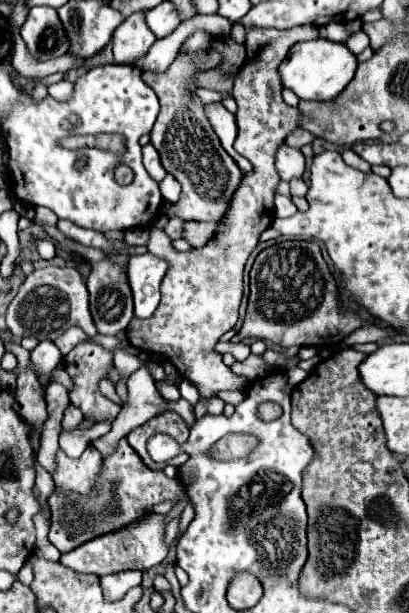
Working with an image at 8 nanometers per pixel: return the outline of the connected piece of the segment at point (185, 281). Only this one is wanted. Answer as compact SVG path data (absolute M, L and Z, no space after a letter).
M246 26L246 64L234 78L232 88L232 96L238 104L238 138L234 147L251 162L254 170L242 176L242 184L230 202L228 218L218 224L216 234L204 246L188 252L176 252L164 231L155 227L150 229L146 245L148 251L166 260L170 266L160 284L162 300L156 314L146 320L132 318L126 338L138 350L162 356L170 362L182 378L196 384L202 398L212 398L220 390L240 390L248 382L246 378L232 374L232 370L222 364L222 354L218 354L214 346L222 334L236 326L242 300L244 264L256 248L260 234L272 224L274 216L274 194L280 182L274 166L276 150L298 126L300 112L282 100L278 66L292 44L316 38L316 26L294 26L286 30Z

